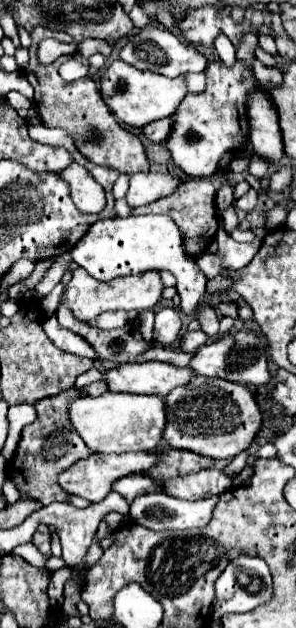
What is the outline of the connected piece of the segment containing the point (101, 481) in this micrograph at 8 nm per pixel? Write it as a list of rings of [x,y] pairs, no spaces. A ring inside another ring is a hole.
[[[153,451],[147,453],[121,453],[121,455],[103,455],[103,453],[93,453],[87,459],[79,459],[77,463],[73,463],[69,469],[59,473],[59,485],[63,491],[83,497],[91,503],[99,503],[107,497],[107,493],[111,491],[111,483],[119,477],[131,475],[131,473],[143,473],[149,467],[153,467],[157,463],[157,455]]]

